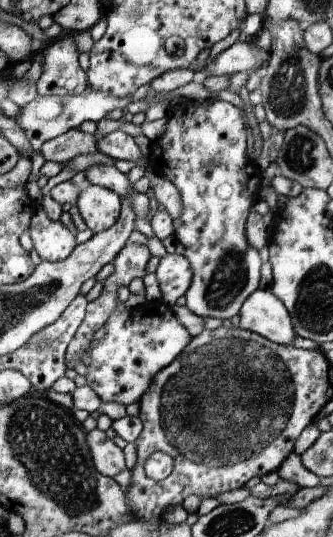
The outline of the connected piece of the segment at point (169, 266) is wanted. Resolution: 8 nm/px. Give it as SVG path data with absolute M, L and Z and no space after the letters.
M175 253L162 257L153 275L159 284L162 301L169 305L175 305L178 298L185 296L193 284L192 267L182 255Z

